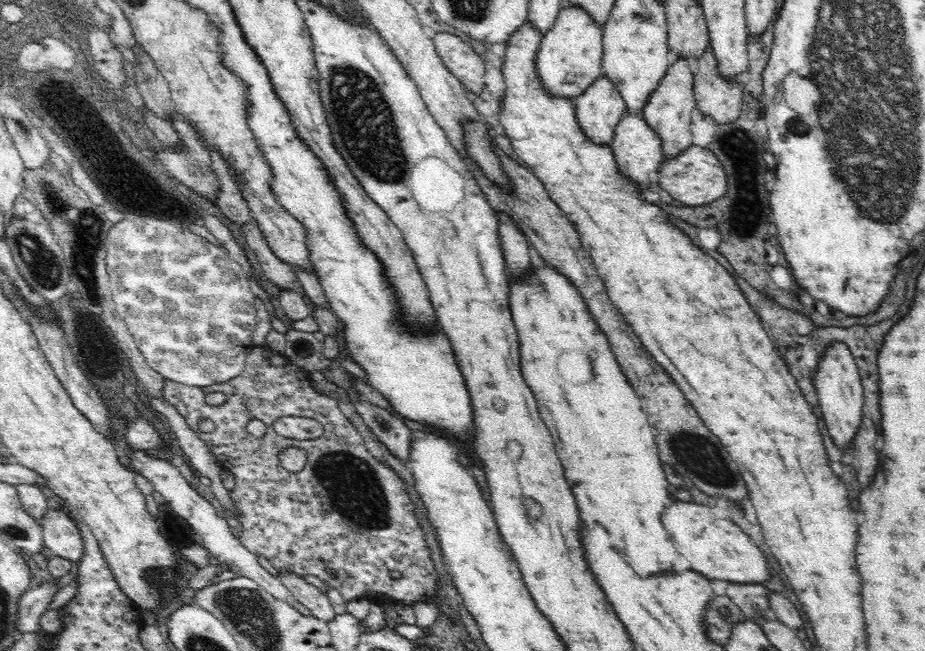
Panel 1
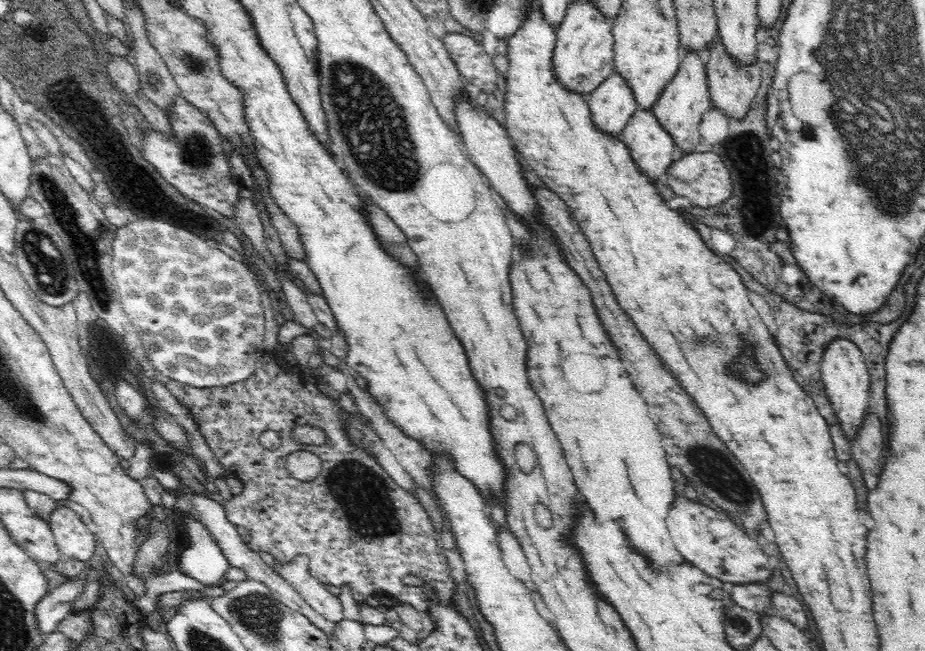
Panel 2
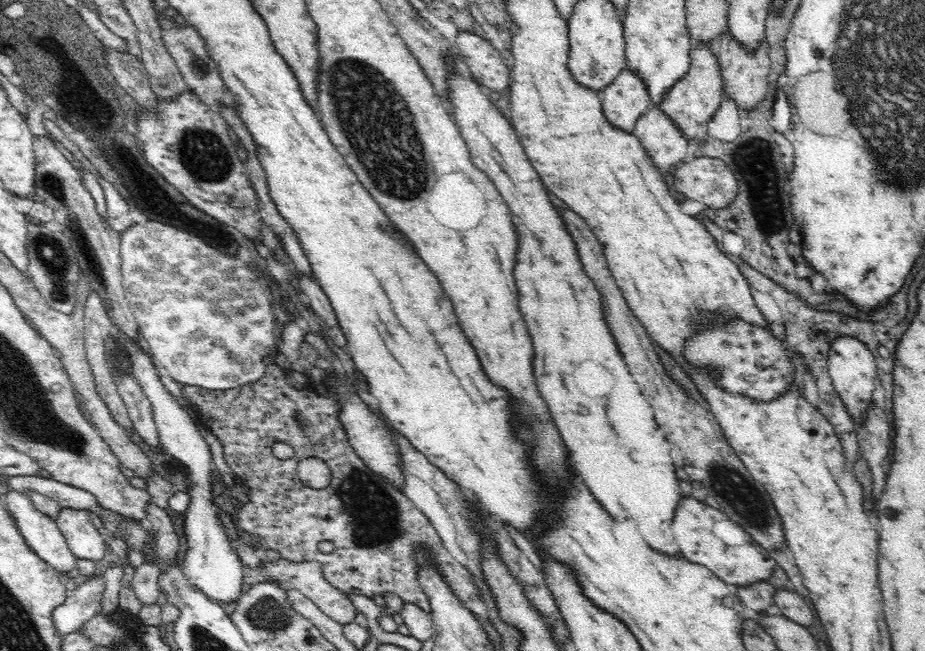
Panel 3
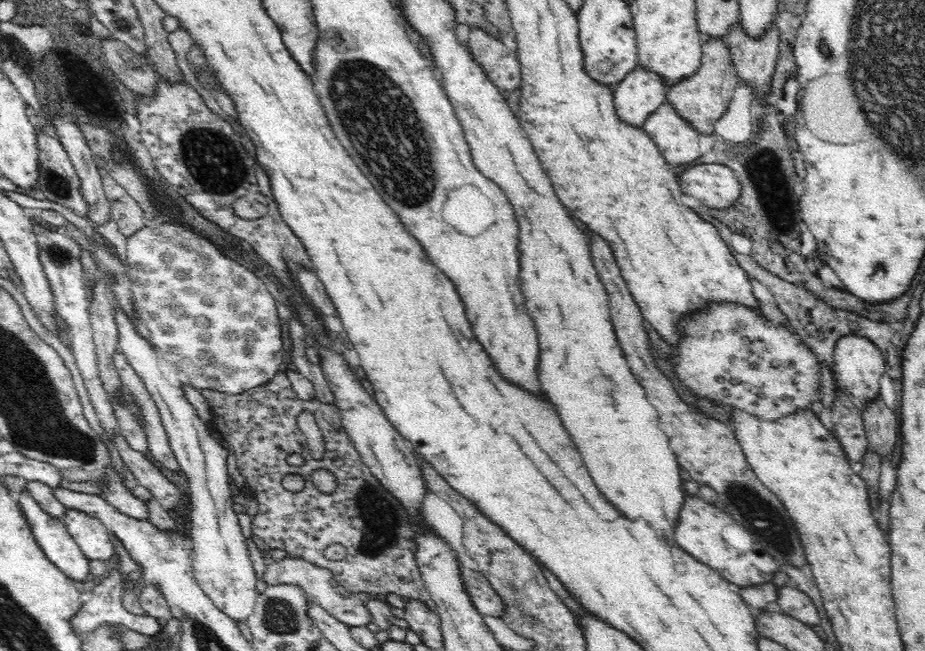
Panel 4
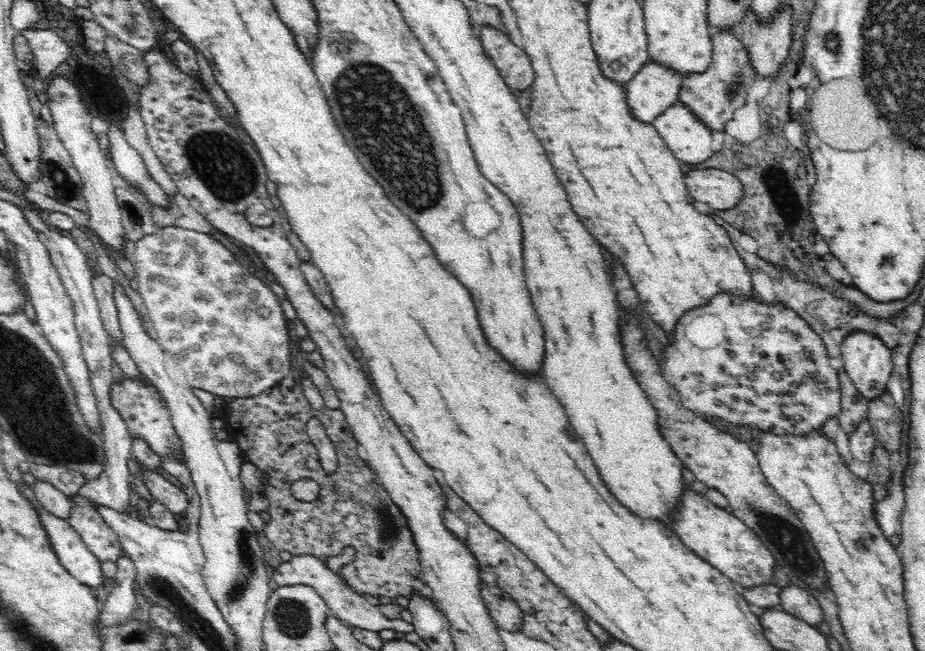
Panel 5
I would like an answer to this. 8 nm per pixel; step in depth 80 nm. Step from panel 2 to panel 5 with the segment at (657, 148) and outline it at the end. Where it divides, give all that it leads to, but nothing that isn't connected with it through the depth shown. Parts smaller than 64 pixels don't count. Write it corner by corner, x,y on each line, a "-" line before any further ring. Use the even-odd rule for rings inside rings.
683,102
674,103
660,117
651,122
660,136
665,138
668,148
675,152
678,160
698,164
712,157
712,133

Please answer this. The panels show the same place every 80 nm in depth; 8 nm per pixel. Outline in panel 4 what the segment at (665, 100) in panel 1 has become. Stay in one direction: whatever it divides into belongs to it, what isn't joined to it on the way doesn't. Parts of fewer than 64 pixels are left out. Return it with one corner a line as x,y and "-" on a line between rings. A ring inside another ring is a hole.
721,37
706,39
701,50
701,65
686,78
673,84
669,90
666,101
673,105
677,113
684,118
698,133
710,134
715,132
716,122
722,120
730,101
733,99
734,90
740,82
736,82
736,70
732,62
728,62
728,44

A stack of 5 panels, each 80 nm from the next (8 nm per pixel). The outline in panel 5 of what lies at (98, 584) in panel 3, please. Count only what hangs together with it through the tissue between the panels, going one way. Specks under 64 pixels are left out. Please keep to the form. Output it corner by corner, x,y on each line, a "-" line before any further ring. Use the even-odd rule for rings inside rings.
122,556
116,561
118,572
114,579
117,587
108,598
101,603
102,626
110,626
116,622
125,622
132,619
135,614
136,591
134,583
137,578
137,568
130,556

